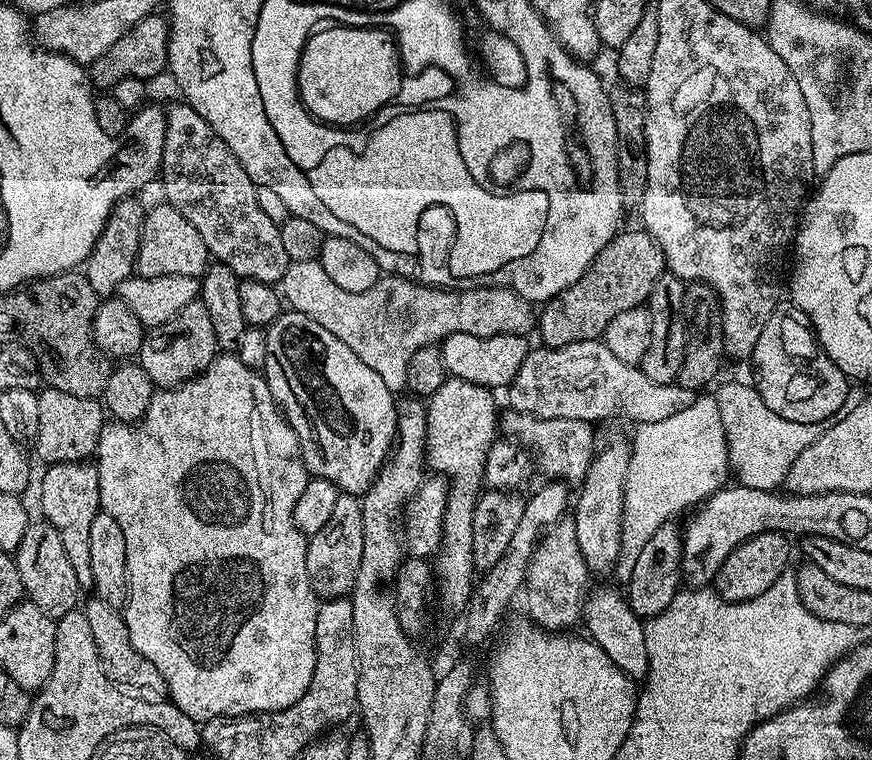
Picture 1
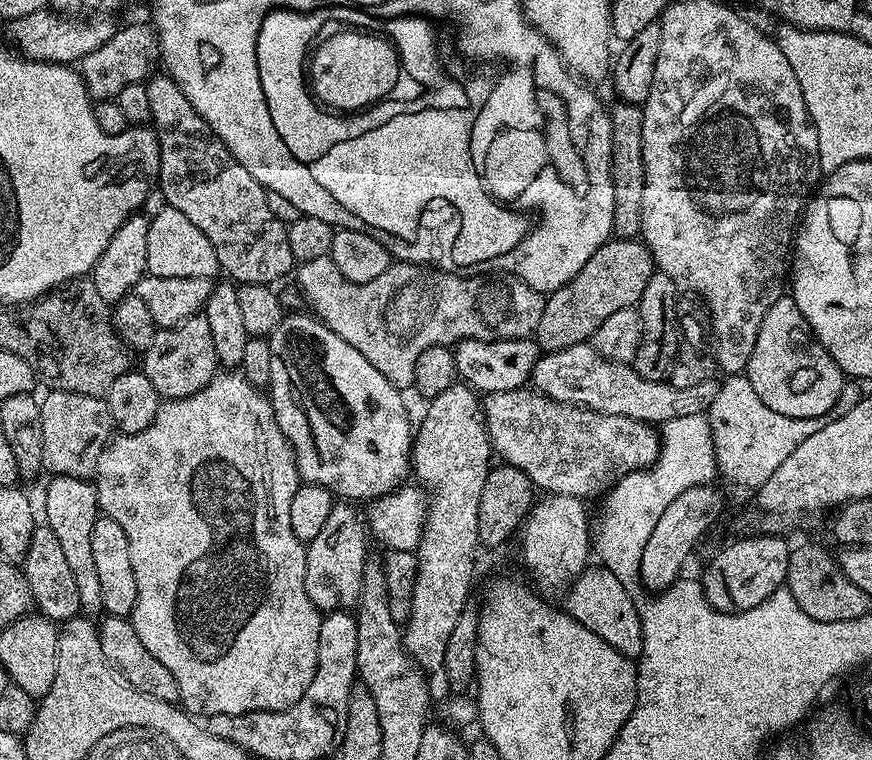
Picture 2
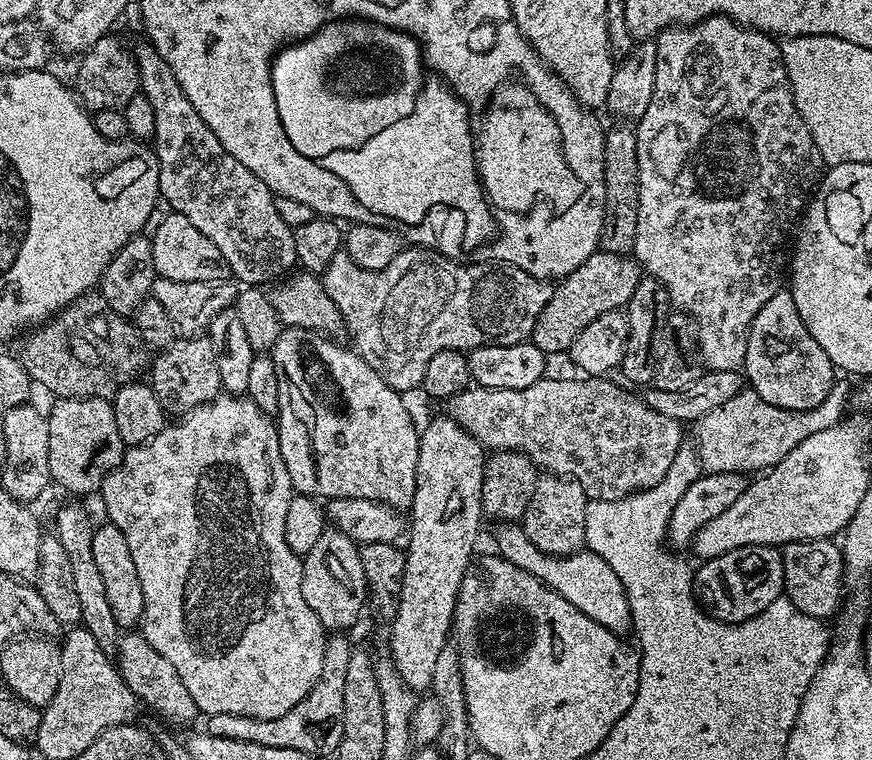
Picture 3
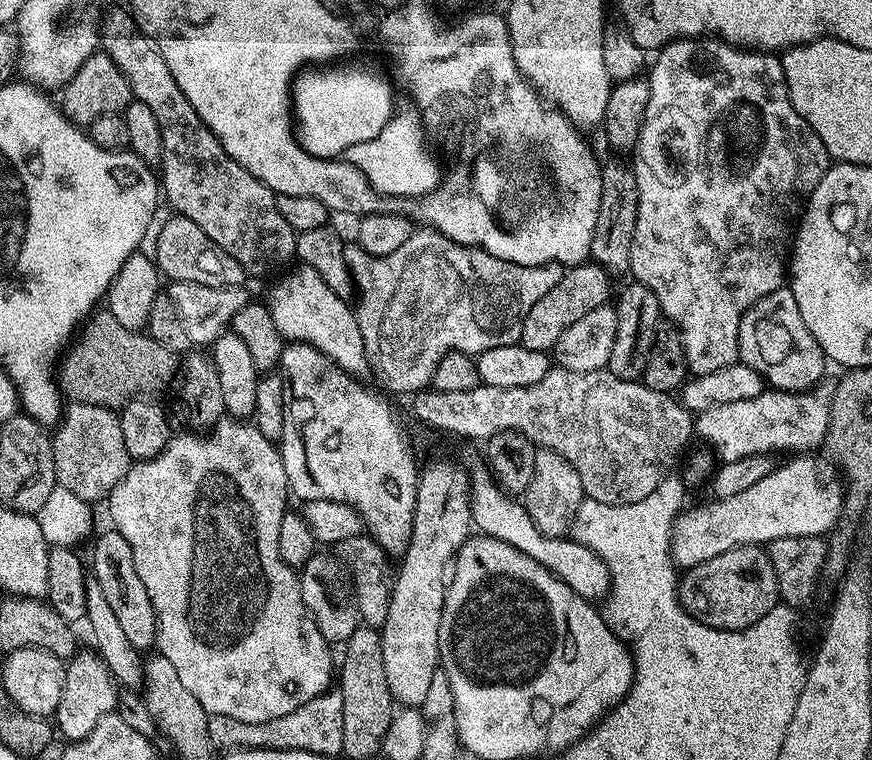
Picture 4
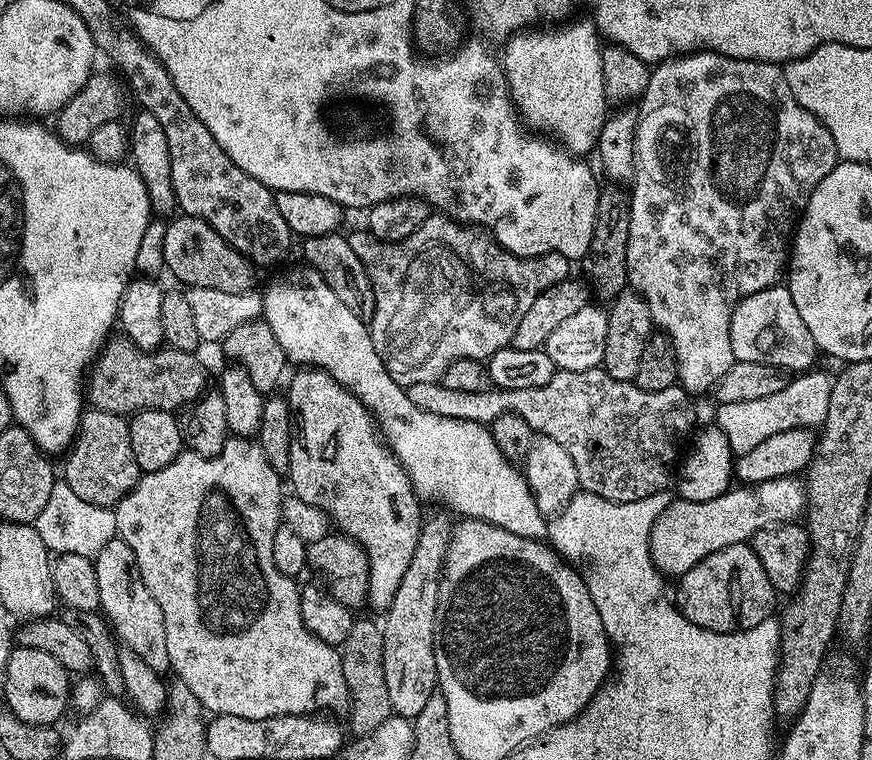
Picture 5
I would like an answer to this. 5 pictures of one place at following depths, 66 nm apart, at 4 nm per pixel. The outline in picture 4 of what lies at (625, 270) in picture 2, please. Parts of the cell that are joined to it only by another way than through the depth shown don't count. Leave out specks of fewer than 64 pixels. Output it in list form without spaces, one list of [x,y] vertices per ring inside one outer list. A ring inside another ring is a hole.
[[[585,262],[569,267],[558,286],[554,286],[554,290],[549,290],[543,298],[538,298],[538,302],[534,302],[534,306],[530,306],[530,314],[526,314],[522,322],[520,344],[526,350],[551,353],[558,338],[562,338],[562,334],[566,334],[566,330],[570,330],[570,326],[578,322],[578,318],[583,318],[590,314],[590,310],[598,310],[598,306],[609,303],[613,295],[612,280],[613,277],[608,271],[598,264]]]

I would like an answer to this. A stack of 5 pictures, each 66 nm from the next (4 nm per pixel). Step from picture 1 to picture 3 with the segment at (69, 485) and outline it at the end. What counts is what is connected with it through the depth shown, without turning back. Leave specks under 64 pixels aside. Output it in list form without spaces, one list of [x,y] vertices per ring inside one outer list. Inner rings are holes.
[[[64,504],[60,508],[60,517],[56,520],[54,534],[70,561],[70,567],[74,570],[74,587],[78,594],[78,602],[82,602],[82,614],[80,624],[90,634],[94,634],[94,642],[102,651],[109,654],[115,653],[117,643],[122,635],[122,629],[118,621],[110,611],[110,601],[106,598],[106,585],[102,583],[102,573],[94,562],[94,546],[92,545],[92,534],[94,523],[88,517],[88,512],[80,504]]]

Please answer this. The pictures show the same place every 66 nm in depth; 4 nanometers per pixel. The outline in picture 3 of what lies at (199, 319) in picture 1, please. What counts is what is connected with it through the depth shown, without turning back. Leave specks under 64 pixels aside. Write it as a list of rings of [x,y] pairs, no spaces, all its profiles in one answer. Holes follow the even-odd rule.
[[[207,335],[184,336],[155,353],[150,364],[150,383],[154,394],[169,413],[183,414],[203,404],[211,404],[221,395],[222,374],[218,374],[218,362],[214,359],[214,346]]]

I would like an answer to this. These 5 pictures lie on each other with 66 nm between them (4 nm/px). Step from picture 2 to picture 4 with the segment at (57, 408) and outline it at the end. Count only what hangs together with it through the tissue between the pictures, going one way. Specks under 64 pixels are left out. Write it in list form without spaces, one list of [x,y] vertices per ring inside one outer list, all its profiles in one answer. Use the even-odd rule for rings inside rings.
[[[69,403],[63,409],[60,423],[55,425],[54,431],[51,433],[51,441],[57,485],[70,490],[70,494],[78,494],[78,498],[89,502],[103,501],[107,498],[114,490],[114,486],[118,486],[118,482],[122,482],[122,478],[134,463],[126,450],[126,442],[122,442],[119,415],[111,408]]]

